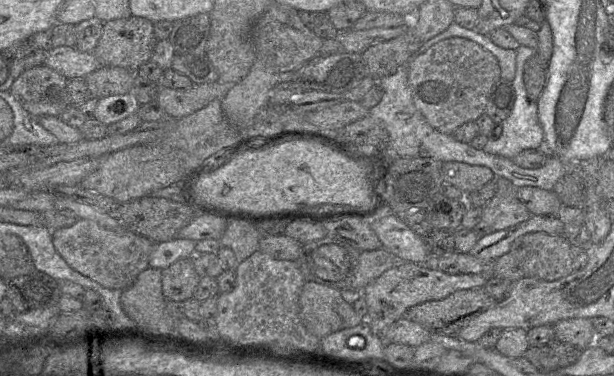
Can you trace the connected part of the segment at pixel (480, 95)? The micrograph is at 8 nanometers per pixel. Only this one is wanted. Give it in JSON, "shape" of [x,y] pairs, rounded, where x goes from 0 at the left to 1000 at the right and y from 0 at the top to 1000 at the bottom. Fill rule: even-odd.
{"shape":[[[752,98],[723,104],[666,165],[664,226],[673,271],[702,338],[725,356],[790,298],[803,229],[816,207],[809,154],[772,109]]]}

